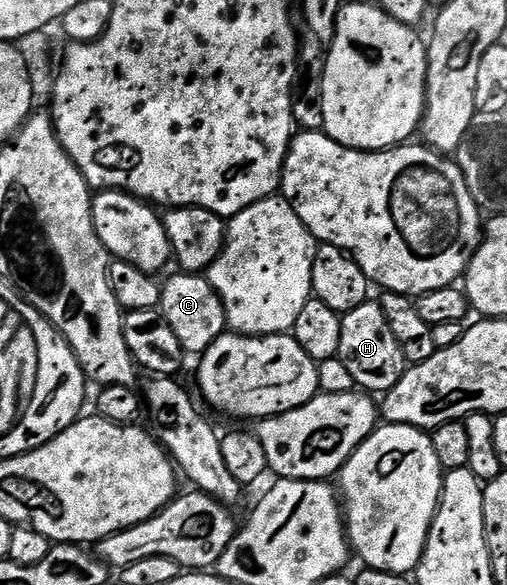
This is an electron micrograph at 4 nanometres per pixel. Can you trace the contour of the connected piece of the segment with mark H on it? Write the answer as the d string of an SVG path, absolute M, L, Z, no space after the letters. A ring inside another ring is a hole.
M369 301L358 305L358 309L343 312L340 324L342 341L338 358L344 362L346 369L350 369L357 388L368 393L383 393L398 385L406 370L404 354L390 329L390 324L386 321L386 313L382 313L379 302Z

